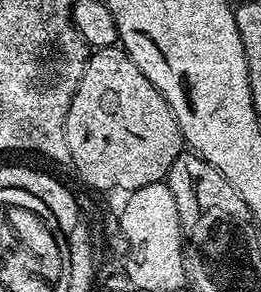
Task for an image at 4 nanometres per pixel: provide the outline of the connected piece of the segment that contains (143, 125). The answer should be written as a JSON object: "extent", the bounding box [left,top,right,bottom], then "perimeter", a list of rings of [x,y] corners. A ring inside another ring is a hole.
{"extent":[65,44,184,191],"perimeter":[[[118,44],[107,49],[95,49],[87,58],[85,75],[81,75],[81,83],[77,83],[77,91],[73,95],[73,103],[69,103],[69,111],[65,119],[65,139],[69,143],[70,164],[75,165],[79,177],[92,190],[123,189],[130,191],[140,189],[163,181],[173,167],[173,163],[184,152],[183,132],[169,107],[169,103],[141,75],[137,63],[129,59],[129,55]]]}

